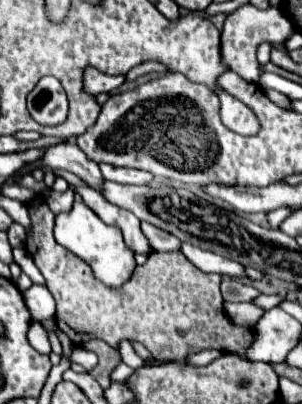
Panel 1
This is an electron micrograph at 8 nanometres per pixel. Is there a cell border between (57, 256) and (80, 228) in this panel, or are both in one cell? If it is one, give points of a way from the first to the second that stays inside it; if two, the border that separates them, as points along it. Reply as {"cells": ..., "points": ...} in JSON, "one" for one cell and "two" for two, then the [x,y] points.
{"cells":"two","points":[[55,214],[53,232],[58,245],[65,247],[68,251],[71,251],[71,254],[78,256],[88,263],[94,275],[102,283],[106,284]]}

